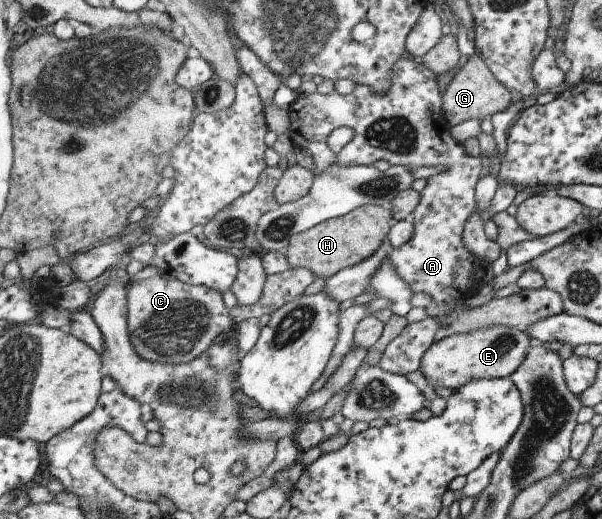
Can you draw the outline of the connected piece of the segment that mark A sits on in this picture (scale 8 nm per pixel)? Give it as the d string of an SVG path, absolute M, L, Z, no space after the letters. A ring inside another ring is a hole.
M406 57L397 61L391 89L385 94L379 94L372 86L362 84L357 85L354 93L346 95L337 91L331 94L318 92L301 94L288 109L290 119L288 133L293 137L296 145L312 157L318 171L334 164L335 155L328 145L328 137L338 127L350 127L353 130L353 138L336 154L336 164L372 165L383 159L394 166L415 168L442 165L445 167L443 172L427 179L427 185L421 192L420 203L411 217L415 225L413 238L402 247L393 247L388 260L395 266L397 275L411 285L414 293L427 293L432 303L457 305L470 296L471 289L479 283L476 279L476 271L488 262L482 261L480 256L467 248L464 240L465 225L478 207L476 183L485 174L486 164L481 157L470 157L462 142L453 136L452 127L444 117L441 82L424 62L418 63L414 58Z

